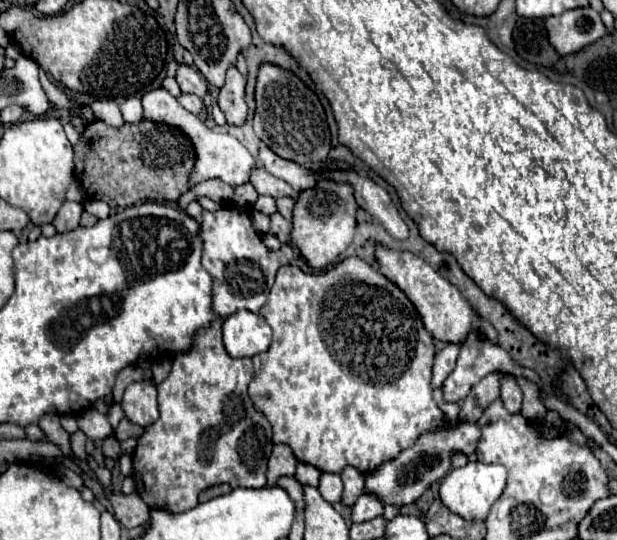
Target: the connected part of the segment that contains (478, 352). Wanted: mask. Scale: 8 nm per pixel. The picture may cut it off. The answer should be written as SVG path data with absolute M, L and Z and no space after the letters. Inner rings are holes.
M472 332L472 334L468 336L468 340L466 340L466 342L462 344L462 348L460 348L460 356L458 356L458 364L456 364L454 372L452 372L452 374L444 380L444 384L442 384L444 400L446 400L446 402L460 402L460 400L464 400L464 398L468 396L470 388L472 388L474 384L478 384L486 374L490 374L490 372L494 372L494 370L510 372L510 374L516 374L516 376L526 376L528 380L540 384L538 376L536 376L532 370L522 368L522 366L518 366L516 362L512 362L512 358L508 356L508 352L506 352L502 346L490 342L484 334L474 334L474 332Z

